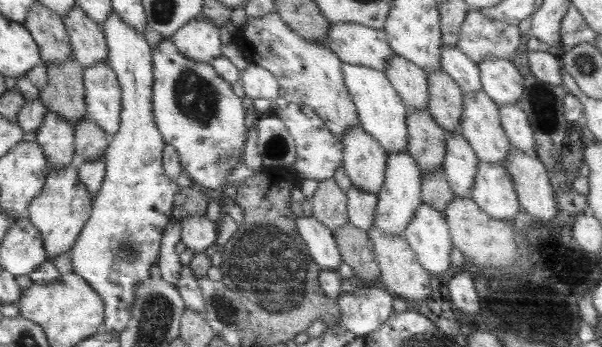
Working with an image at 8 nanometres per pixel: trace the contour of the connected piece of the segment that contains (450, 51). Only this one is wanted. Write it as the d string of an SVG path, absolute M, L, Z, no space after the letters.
M443 45L441 53L443 70L456 79L465 93L474 94L483 90L479 64L464 54L458 45Z

